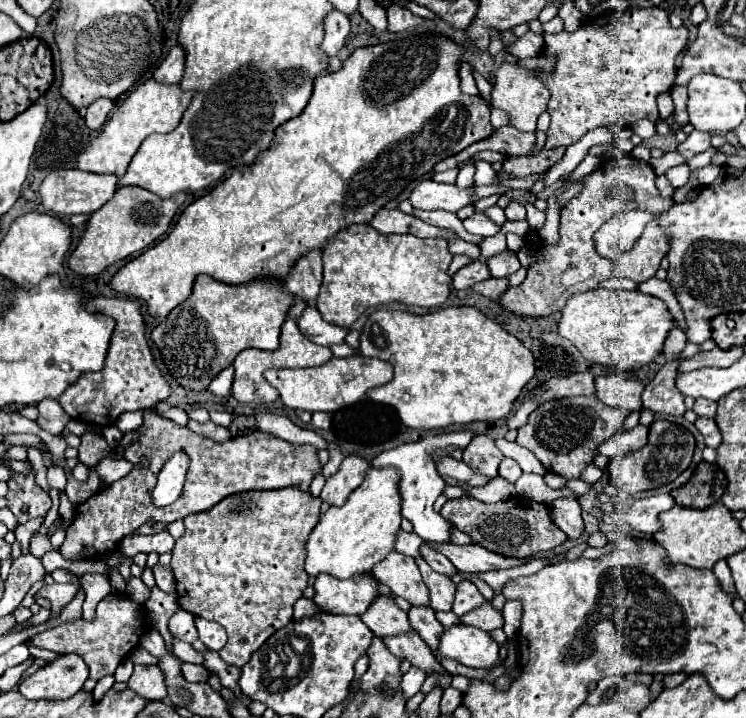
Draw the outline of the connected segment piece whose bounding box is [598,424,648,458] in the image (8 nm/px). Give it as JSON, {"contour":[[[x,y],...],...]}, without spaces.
{"contour":[[[638,424],[630,432],[614,434],[610,440],[606,440],[604,444],[598,446],[598,452],[608,458],[616,458],[616,456],[630,454],[634,450],[640,450],[642,446],[646,446],[646,440],[648,440],[648,426]]]}

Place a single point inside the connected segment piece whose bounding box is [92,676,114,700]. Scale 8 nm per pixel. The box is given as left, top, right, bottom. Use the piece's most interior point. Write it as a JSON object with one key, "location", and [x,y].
{"location":[105,684]}

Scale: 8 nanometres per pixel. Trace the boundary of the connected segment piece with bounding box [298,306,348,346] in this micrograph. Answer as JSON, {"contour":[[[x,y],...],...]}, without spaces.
{"contour":[[[308,306],[302,312],[302,316],[298,318],[298,328],[300,328],[300,332],[306,338],[310,338],[310,342],[320,344],[320,346],[342,344],[344,342],[344,336],[348,334],[348,330],[324,322],[322,316],[320,316],[320,312],[316,310],[316,306]]]}

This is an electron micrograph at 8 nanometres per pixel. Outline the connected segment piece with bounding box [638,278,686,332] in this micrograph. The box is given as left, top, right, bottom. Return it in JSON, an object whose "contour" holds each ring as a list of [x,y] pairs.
{"contour":[[[650,278],[650,280],[642,282],[642,284],[638,286],[638,290],[644,292],[644,294],[650,294],[650,296],[658,296],[660,300],[664,300],[664,304],[670,308],[674,320],[678,322],[678,326],[686,332],[686,320],[684,320],[684,314],[682,314],[680,304],[678,304],[678,300],[676,300],[676,296],[674,296],[674,292],[670,290],[670,284],[668,284],[666,280]]]}

